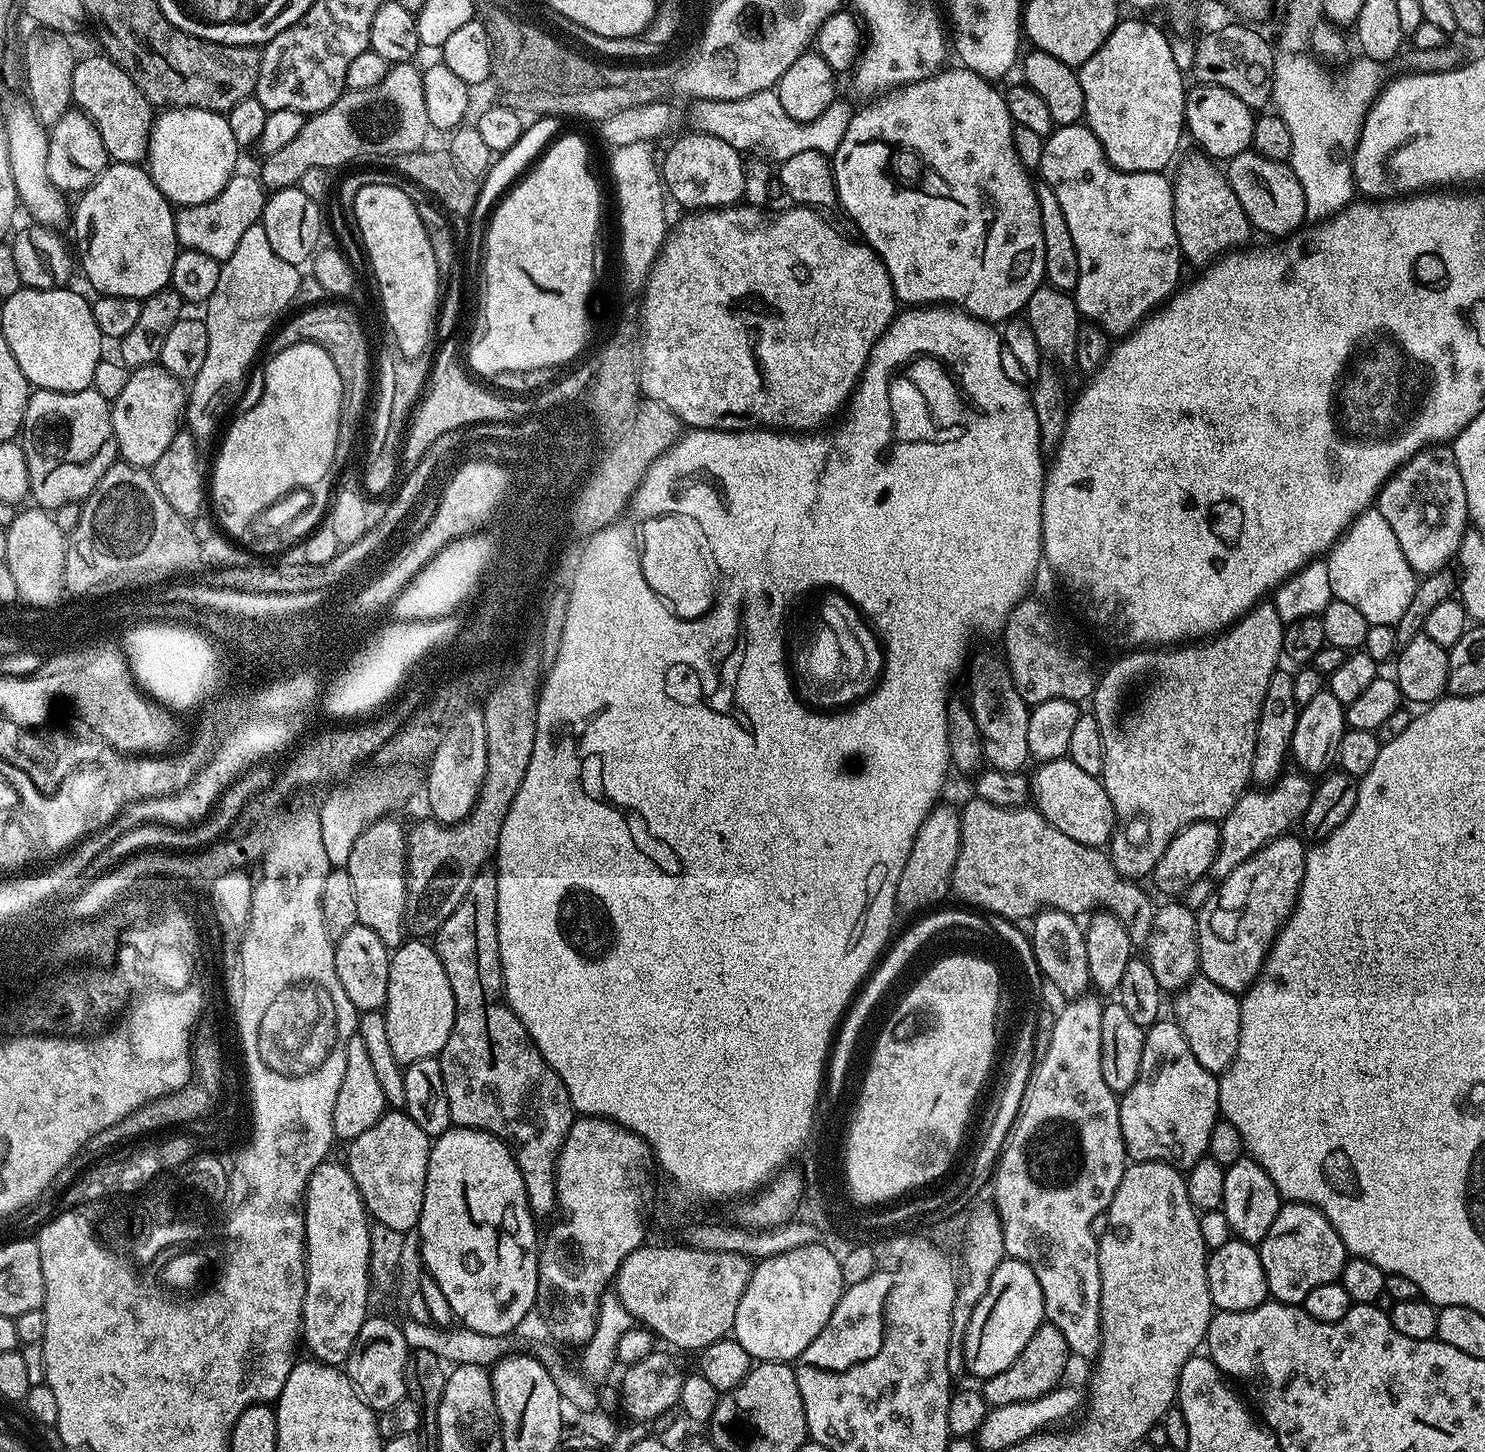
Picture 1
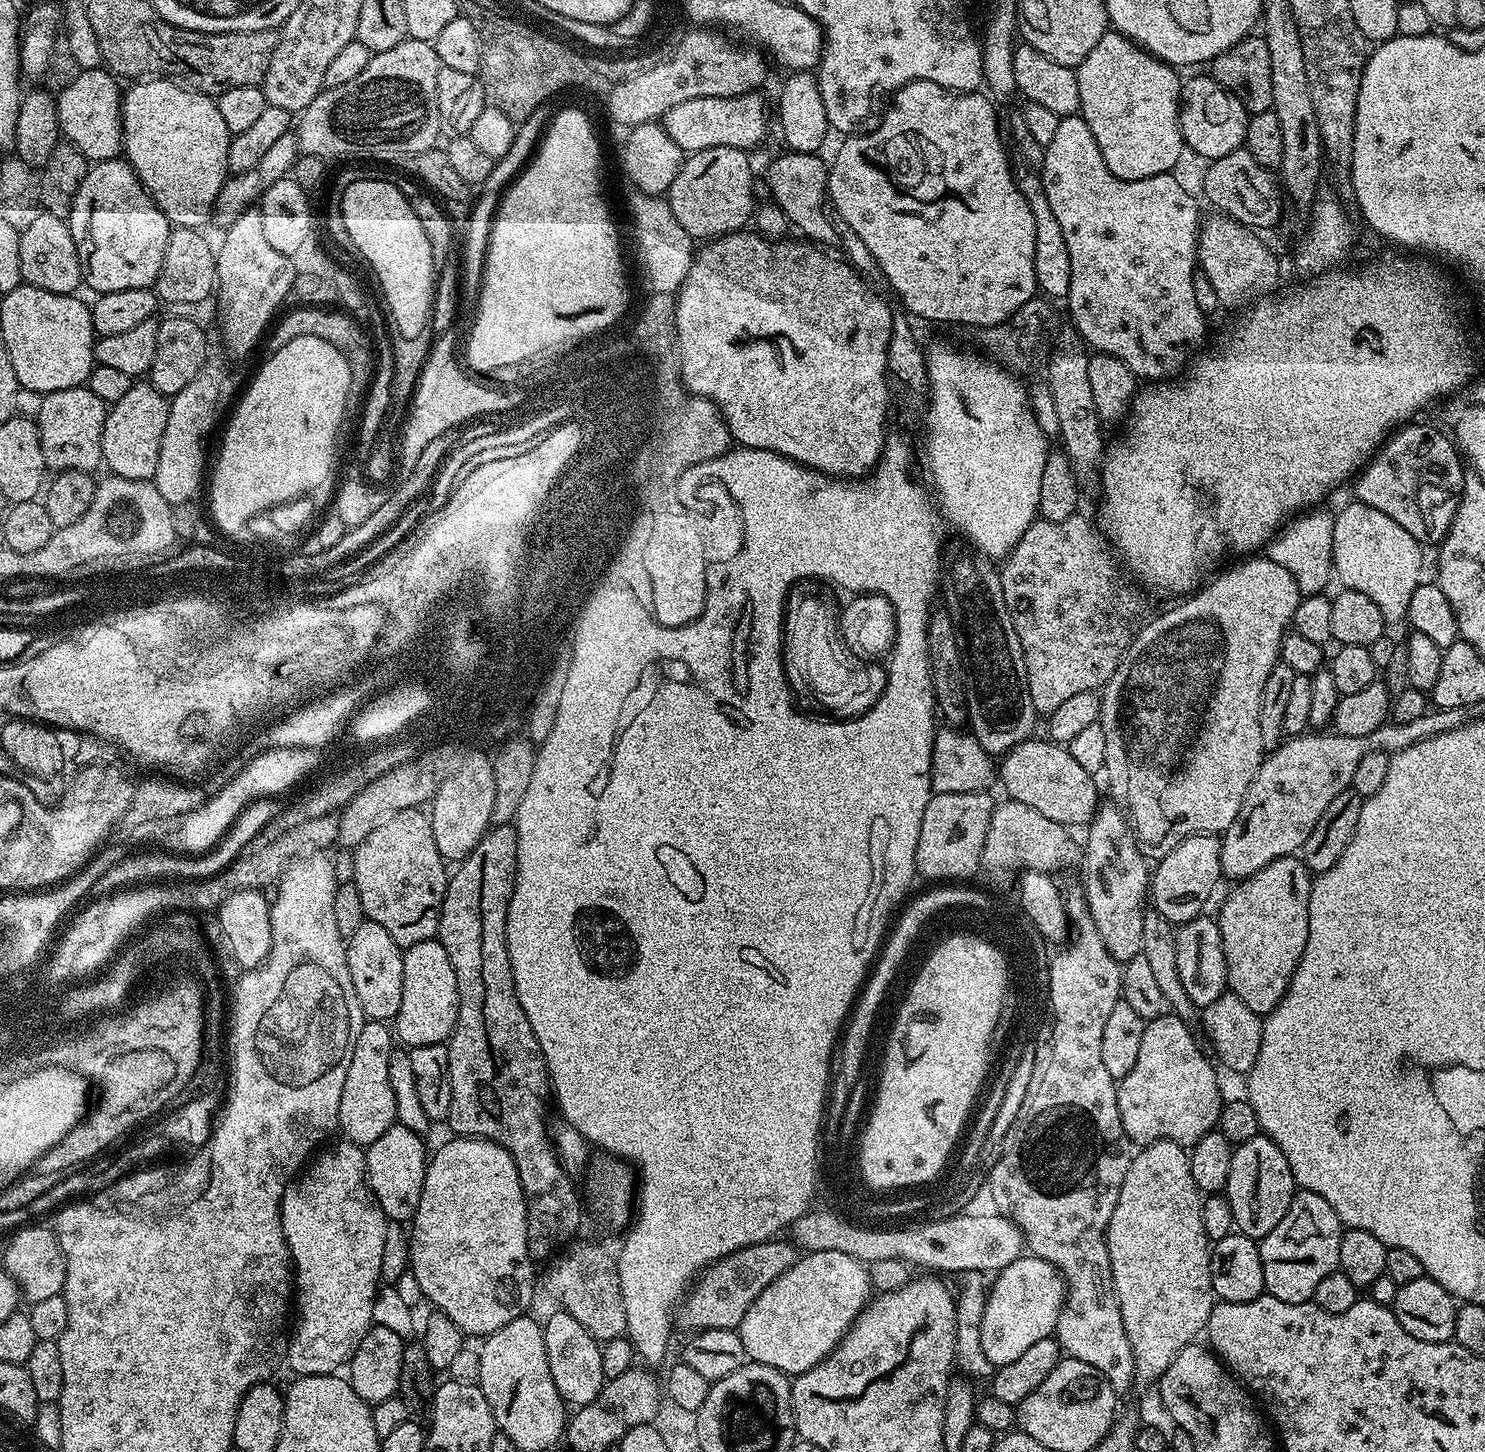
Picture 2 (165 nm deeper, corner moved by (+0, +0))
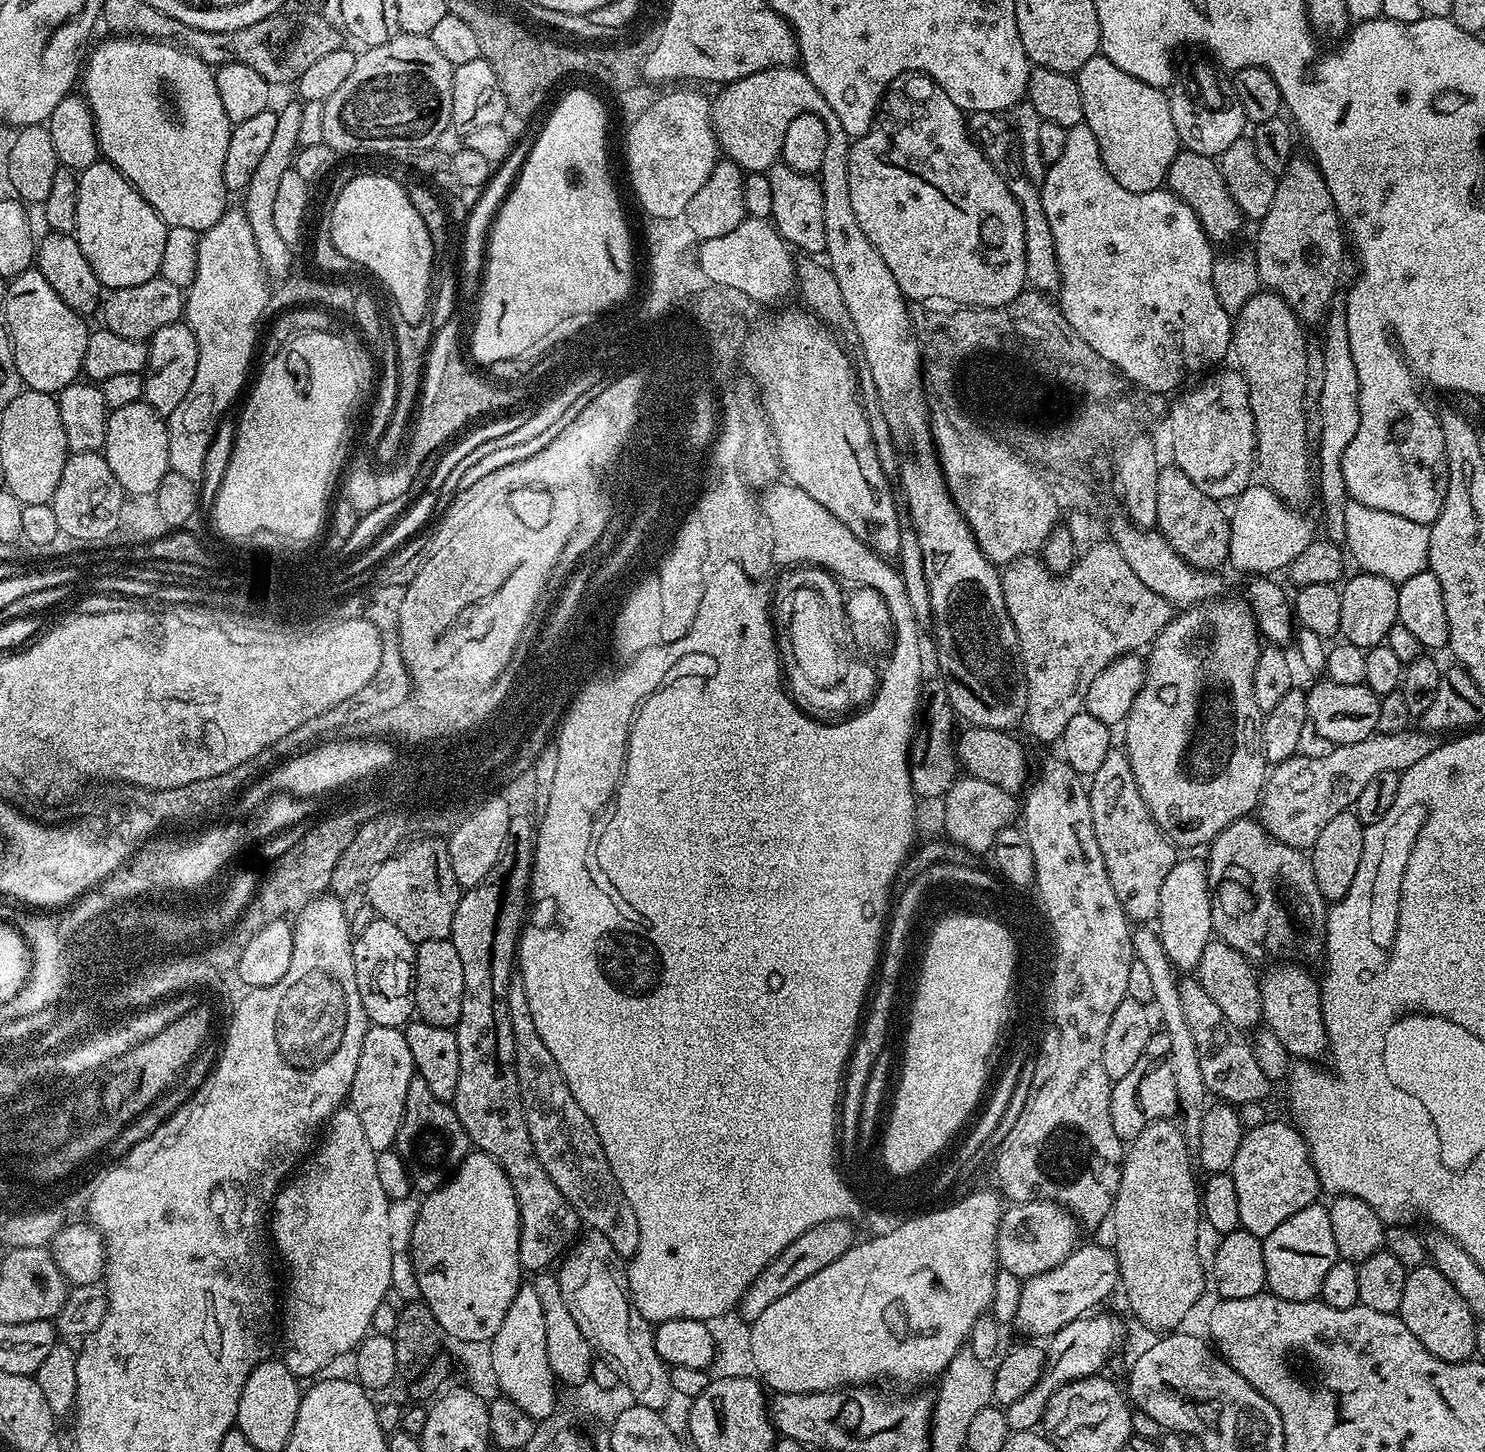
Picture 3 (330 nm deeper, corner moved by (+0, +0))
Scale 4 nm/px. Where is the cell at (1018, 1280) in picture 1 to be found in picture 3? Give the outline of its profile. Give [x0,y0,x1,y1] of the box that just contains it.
[1016,1243,1120,1338]

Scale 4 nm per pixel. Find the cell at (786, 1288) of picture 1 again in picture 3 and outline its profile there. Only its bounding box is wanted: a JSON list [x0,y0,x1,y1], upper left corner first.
[750,1190,1002,1393]

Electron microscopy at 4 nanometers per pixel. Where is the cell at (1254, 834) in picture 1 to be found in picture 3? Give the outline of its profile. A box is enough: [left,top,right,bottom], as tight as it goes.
[1258,730,1438,850]

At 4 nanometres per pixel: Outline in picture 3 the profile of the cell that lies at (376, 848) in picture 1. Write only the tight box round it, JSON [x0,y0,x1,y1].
[366,843,462,945]

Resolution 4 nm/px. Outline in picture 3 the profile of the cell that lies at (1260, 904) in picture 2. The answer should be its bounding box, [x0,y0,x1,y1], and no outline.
[1259,963,1328,1062]

